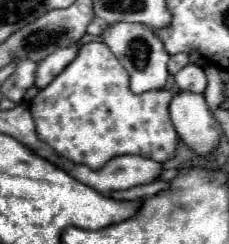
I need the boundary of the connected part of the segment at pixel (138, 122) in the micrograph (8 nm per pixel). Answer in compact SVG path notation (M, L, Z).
M88 42L80 48L78 56L46 88L36 94L30 112L36 122L36 134L42 142L46 142L60 156L72 160L74 164L86 164L92 170L100 170L108 160L124 154L136 154L156 162L172 160L178 152L178 134L168 110L174 96L174 88L158 88L142 94L132 92L130 76L110 52L110 48L102 42Z

